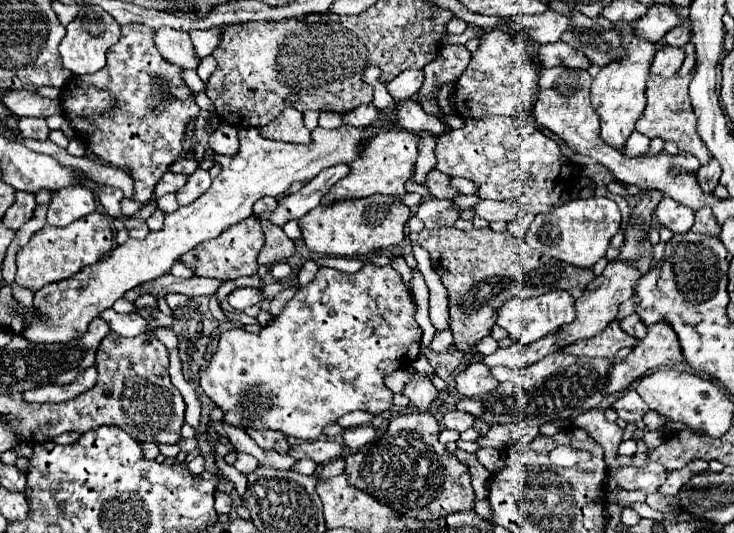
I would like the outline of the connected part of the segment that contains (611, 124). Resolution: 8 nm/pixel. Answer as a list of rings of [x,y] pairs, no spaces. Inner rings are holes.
[[[618,22],[618,32],[628,38],[628,58],[624,62],[610,62],[608,66],[600,68],[598,76],[592,82],[592,106],[600,116],[600,138],[612,148],[624,148],[628,136],[634,132],[638,118],[644,112],[646,98],[644,98],[644,82],[650,72],[650,62],[656,52],[656,44],[650,42],[636,42],[632,34],[628,34],[628,22]]]

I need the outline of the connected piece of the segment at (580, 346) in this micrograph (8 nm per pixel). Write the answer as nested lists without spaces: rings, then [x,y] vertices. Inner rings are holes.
[[[614,320],[600,334],[588,338],[588,340],[572,342],[566,348],[562,348],[562,352],[572,354],[572,356],[606,356],[606,358],[614,358],[620,348],[634,348],[636,342],[638,340],[634,336],[626,334],[620,328],[620,322]]]

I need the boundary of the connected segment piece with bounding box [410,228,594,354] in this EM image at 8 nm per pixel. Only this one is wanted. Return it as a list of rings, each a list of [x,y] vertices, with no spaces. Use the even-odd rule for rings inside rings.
[[[444,228],[444,230],[422,230],[422,232],[410,232],[412,244],[422,246],[428,250],[432,258],[432,266],[442,278],[442,284],[448,290],[448,324],[454,334],[454,348],[462,354],[472,354],[476,348],[476,342],[482,340],[492,332],[492,326],[496,324],[496,310],[510,298],[522,296],[522,298],[532,298],[546,294],[550,290],[566,290],[572,298],[580,298],[584,288],[594,280],[592,270],[580,270],[574,266],[568,266],[564,262],[556,262],[554,258],[548,258],[540,252],[534,252],[530,246],[526,246],[524,240],[516,238],[508,230],[504,232],[494,232],[492,228],[482,228],[482,230],[468,230],[462,232],[458,228]]]

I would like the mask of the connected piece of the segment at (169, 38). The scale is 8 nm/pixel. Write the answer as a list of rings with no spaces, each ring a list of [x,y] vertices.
[[[160,28],[154,36],[158,50],[162,52],[168,62],[178,64],[186,70],[196,70],[200,64],[200,58],[194,52],[194,46],[190,42],[188,32],[184,30],[172,30],[172,28]]]

